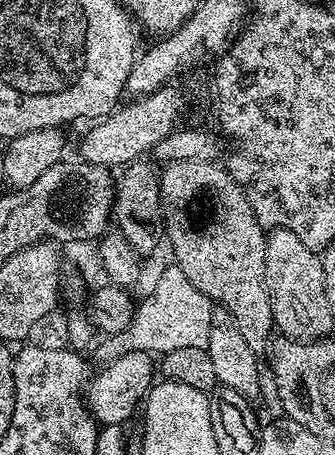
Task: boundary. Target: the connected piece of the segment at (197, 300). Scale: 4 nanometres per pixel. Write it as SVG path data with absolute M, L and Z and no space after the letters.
M169 266L162 272L158 285L150 292L146 301L137 305L134 320L130 328L121 334L122 348L132 351L146 351L153 354L165 354L172 350L181 350L187 346L206 348L212 334L212 314L215 305L176 266Z

